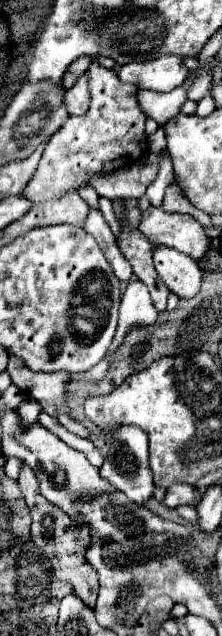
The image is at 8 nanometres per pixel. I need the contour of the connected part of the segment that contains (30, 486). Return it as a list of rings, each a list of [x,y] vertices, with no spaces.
[[[22,464],[20,468],[20,476],[18,476],[18,486],[26,498],[26,504],[30,508],[32,514],[32,542],[38,550],[38,554],[44,558],[44,562],[50,566],[52,570],[52,578],[62,580],[62,582],[70,582],[74,588],[74,594],[90,604],[90,608],[94,608],[96,602],[96,594],[98,594],[98,576],[96,572],[86,564],[84,560],[84,548],[82,548],[82,528],[74,528],[74,524],[70,526],[70,518],[66,512],[62,512],[60,508],[56,508],[54,504],[50,504],[38,488],[38,480],[34,476],[34,472],[30,472],[30,468],[26,468],[26,464]]]

